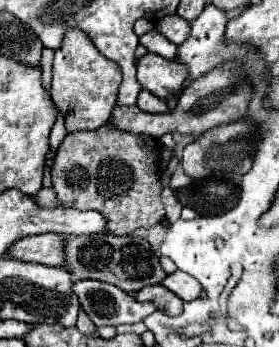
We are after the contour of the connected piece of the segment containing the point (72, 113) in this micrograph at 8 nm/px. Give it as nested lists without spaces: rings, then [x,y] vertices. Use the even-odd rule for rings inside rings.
[[[68,30],[68,36],[64,36],[62,46],[54,50],[52,68],[54,72],[50,96],[64,116],[66,130],[68,132],[96,130],[102,124],[106,124],[116,106],[116,94],[122,80],[120,66],[102,56],[86,32]]]

